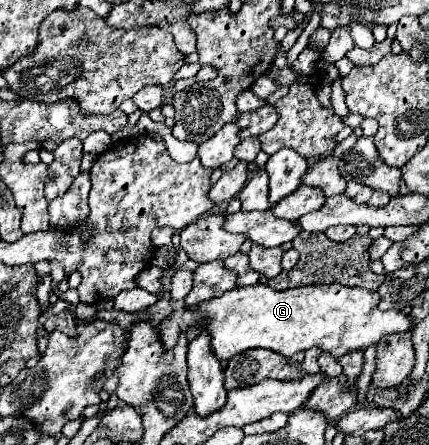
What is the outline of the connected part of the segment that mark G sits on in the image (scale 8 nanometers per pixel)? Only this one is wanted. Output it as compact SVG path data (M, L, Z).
M257 283L251 287L237 287L209 303L201 303L193 309L185 307L181 311L171 313L157 329L157 337L163 345L165 351L171 351L179 337L185 335L187 341L193 341L205 327L207 335L211 337L211 351L219 361L229 361L237 353L247 351L247 349L271 349L283 357L293 357L299 351L307 351L311 347L319 347L323 351L333 353L335 357L341 357L349 351L355 349L367 349L375 345L383 335L389 333L401 333L411 329L411 317L391 309L391 311L381 311L377 307L379 295L373 291L361 291L357 287L345 287L345 285L309 285L309 287L297 287L297 289L285 289L285 291L275 291L269 285Z

